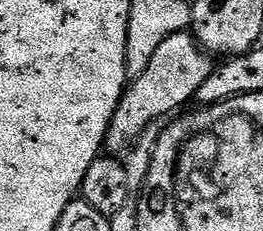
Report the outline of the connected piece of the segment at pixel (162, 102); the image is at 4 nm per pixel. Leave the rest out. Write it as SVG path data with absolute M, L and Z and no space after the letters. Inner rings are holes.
M182 31L173 37L168 37L157 49L157 53L153 53L145 73L134 76L128 82L103 142L106 154L111 157L126 156L149 125L149 121L167 119L183 109L178 107L185 106L187 102L190 104L195 98L197 89L201 89L205 77L209 77L212 70L212 56L199 46L194 34Z

